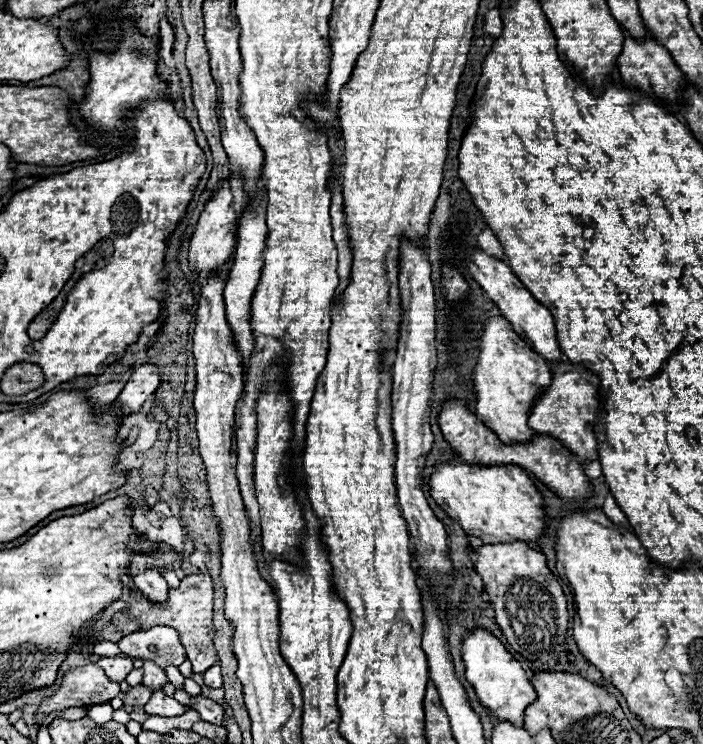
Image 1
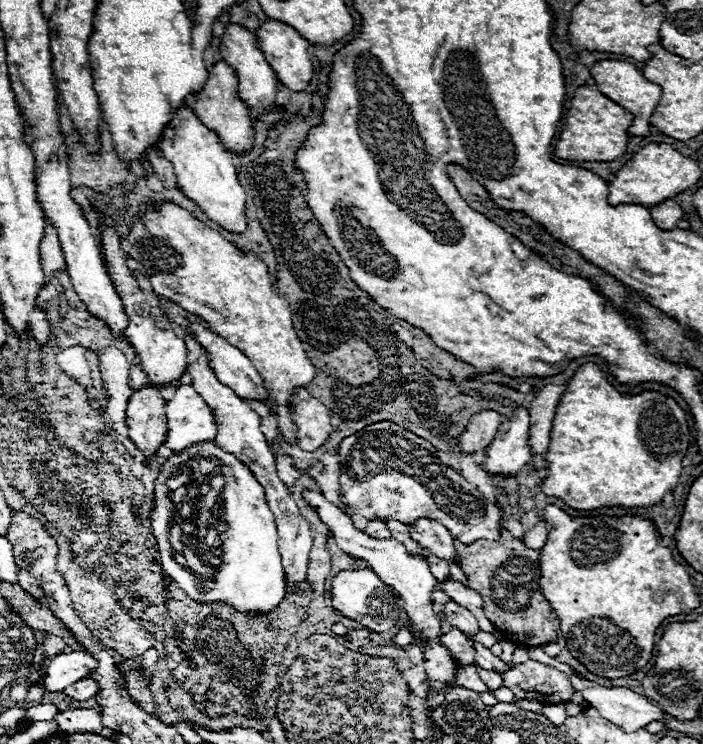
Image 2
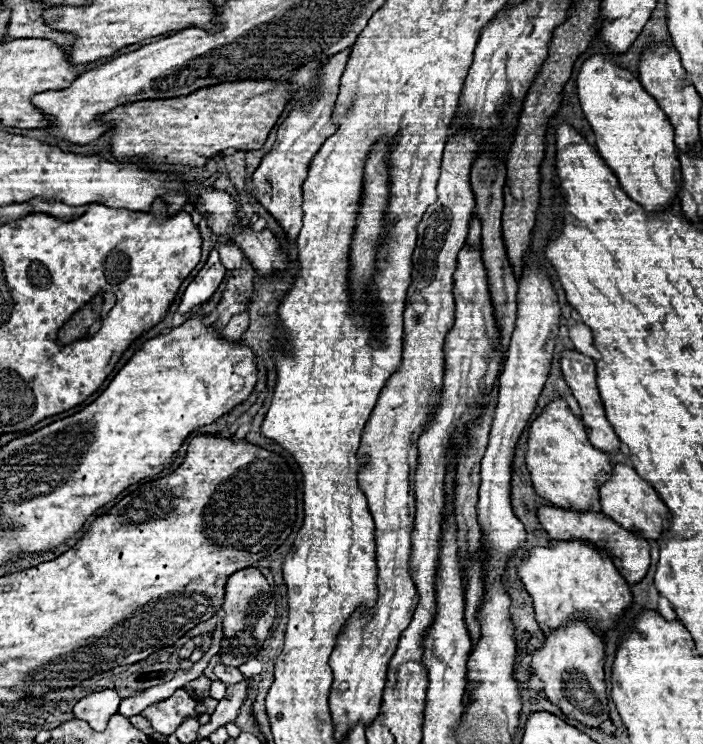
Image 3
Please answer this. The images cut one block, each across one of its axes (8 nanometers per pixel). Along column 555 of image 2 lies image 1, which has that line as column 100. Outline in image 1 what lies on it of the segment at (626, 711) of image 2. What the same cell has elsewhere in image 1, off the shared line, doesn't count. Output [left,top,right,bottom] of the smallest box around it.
[98,656,134,682]

